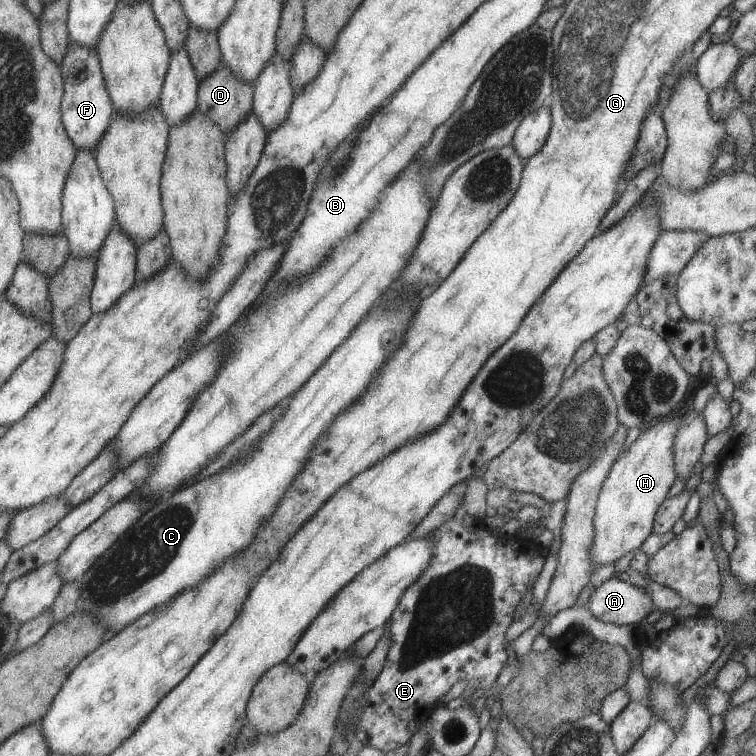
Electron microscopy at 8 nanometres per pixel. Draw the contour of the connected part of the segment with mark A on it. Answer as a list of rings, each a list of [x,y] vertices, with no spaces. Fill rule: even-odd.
[[[613,576],[593,588],[588,602],[594,618],[615,625],[639,626],[639,622],[655,610],[645,590]]]

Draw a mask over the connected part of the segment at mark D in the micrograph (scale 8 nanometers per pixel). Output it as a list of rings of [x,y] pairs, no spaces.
[[[224,64],[205,80],[198,80],[197,108],[225,135],[252,112],[252,85],[237,78]]]

